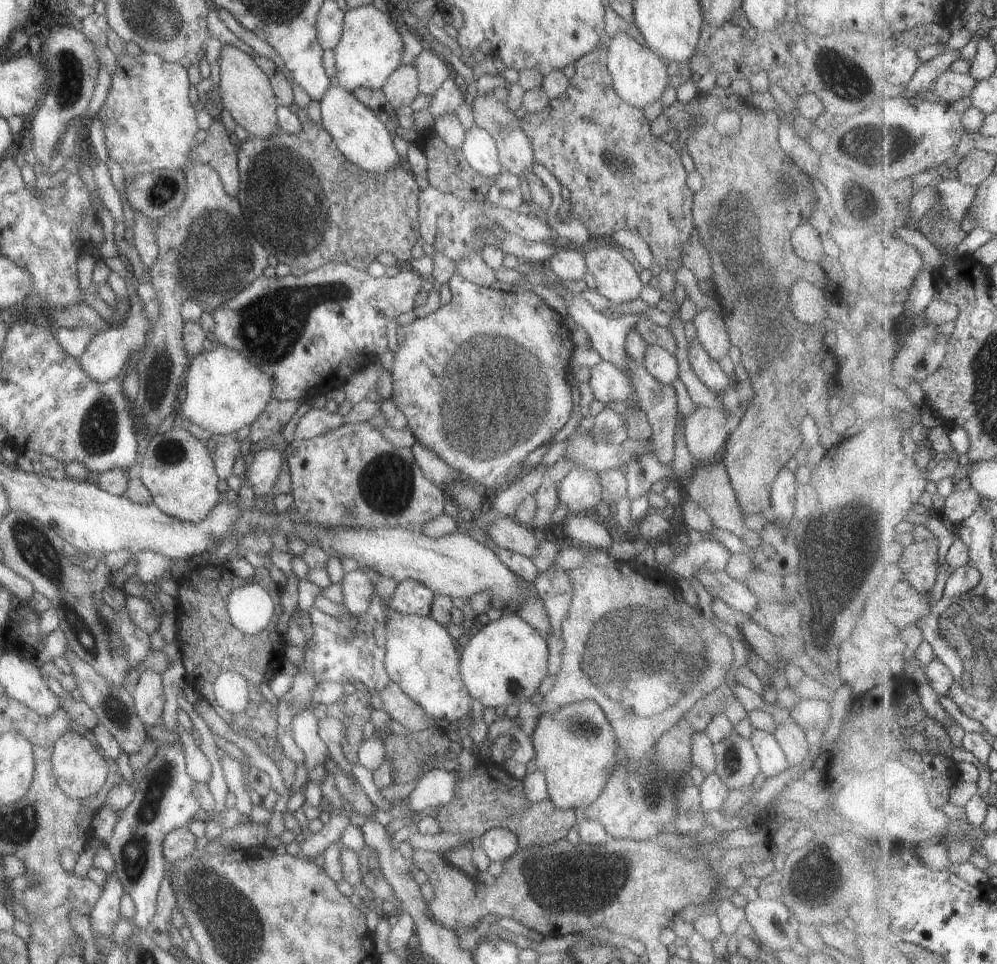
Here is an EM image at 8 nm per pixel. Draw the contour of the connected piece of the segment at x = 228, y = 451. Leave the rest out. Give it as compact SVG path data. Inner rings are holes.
M236 433L212 434L204 444L217 479L226 480L231 475L235 458L239 455L240 442L237 441Z

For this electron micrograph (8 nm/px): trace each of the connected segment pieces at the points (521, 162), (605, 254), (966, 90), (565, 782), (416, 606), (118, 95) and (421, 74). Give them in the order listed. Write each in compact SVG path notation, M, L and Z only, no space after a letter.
M492 92L481 96L477 95L471 102L470 109L473 125L486 130L493 138L502 170L518 176L530 171L532 148L528 136L520 127L520 119L513 115L513 111L509 111L504 102L493 97Z
M594 242L583 249L585 270L582 276L583 282L589 290L595 290L611 304L620 304L627 308L640 293L642 284L639 281L638 269L629 263L620 253L620 249L611 242Z
M949 70L937 78L933 93L943 103L952 105L970 97L978 82L970 73L958 74Z
M589 699L539 715L529 737L534 750L532 760L546 782L547 799L558 809L587 806L597 798L617 762L614 732L599 705Z
M413 580L397 583L393 594L387 600L390 611L409 616L428 617L434 593Z
M140 51L135 56L116 56L110 89L97 116L109 159L119 164L125 183L153 170L182 169L188 161L198 131L196 111L188 100L189 85L183 66L161 60L157 54Z
M426 46L412 66L417 74L417 92L424 96L432 96L445 79L452 77L452 70L444 59Z

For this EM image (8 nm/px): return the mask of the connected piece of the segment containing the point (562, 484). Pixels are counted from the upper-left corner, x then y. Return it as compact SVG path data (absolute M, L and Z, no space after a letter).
M575 466L560 481L557 487L558 502L564 504L573 515L586 514L601 499L602 488L596 472Z

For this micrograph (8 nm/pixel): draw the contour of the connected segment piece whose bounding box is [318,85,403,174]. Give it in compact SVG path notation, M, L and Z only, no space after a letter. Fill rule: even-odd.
M330 85L318 102L321 127L335 142L337 150L347 162L371 174L387 174L395 166L403 164L393 148L392 134L389 134L371 110L353 98L351 92Z

